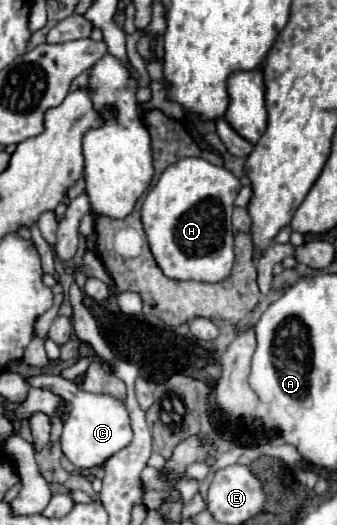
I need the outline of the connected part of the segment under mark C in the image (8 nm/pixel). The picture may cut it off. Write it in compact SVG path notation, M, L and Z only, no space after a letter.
M55 374L36 375L36 377L28 377L26 383L30 387L44 387L50 389L54 393L58 393L60 397L64 397L64 401L72 403L72 413L68 417L68 421L64 423L64 433L60 439L62 445L62 453L80 469L88 469L88 467L96 467L102 465L110 455L118 453L122 447L126 447L132 441L132 429L130 429L130 417L128 411L124 407L122 401L110 397L110 395L94 395L88 393L84 389L80 389L78 385L74 385L72 381L66 381L64 377Z

